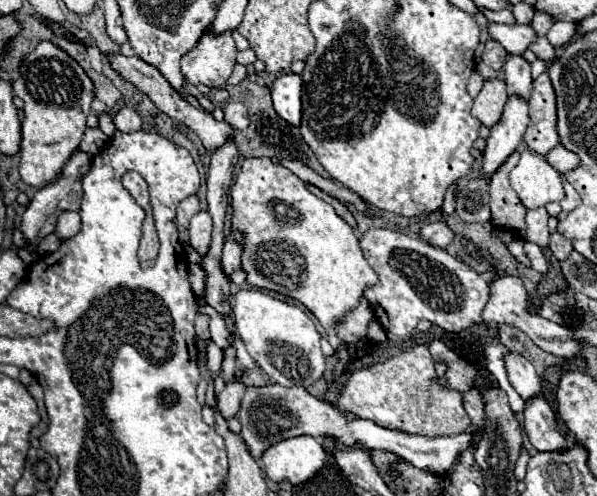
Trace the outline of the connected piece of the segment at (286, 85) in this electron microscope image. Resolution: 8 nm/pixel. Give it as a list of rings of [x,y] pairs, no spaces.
[[[282,74],[274,80],[272,88],[272,102],[276,114],[286,120],[290,126],[300,126],[302,118],[302,78],[298,74]]]

